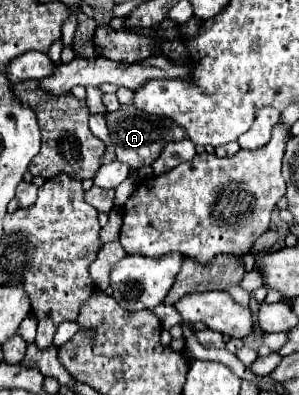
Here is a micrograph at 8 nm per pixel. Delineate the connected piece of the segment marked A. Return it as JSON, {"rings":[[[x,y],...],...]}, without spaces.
{"rings":[[[122,105],[118,111],[112,111],[106,115],[108,127],[114,127],[114,133],[110,135],[110,141],[114,143],[116,159],[126,163],[130,169],[140,169],[144,165],[152,165],[154,159],[160,155],[164,143],[172,139],[184,139],[184,131],[170,119],[146,115],[132,105]]]}

